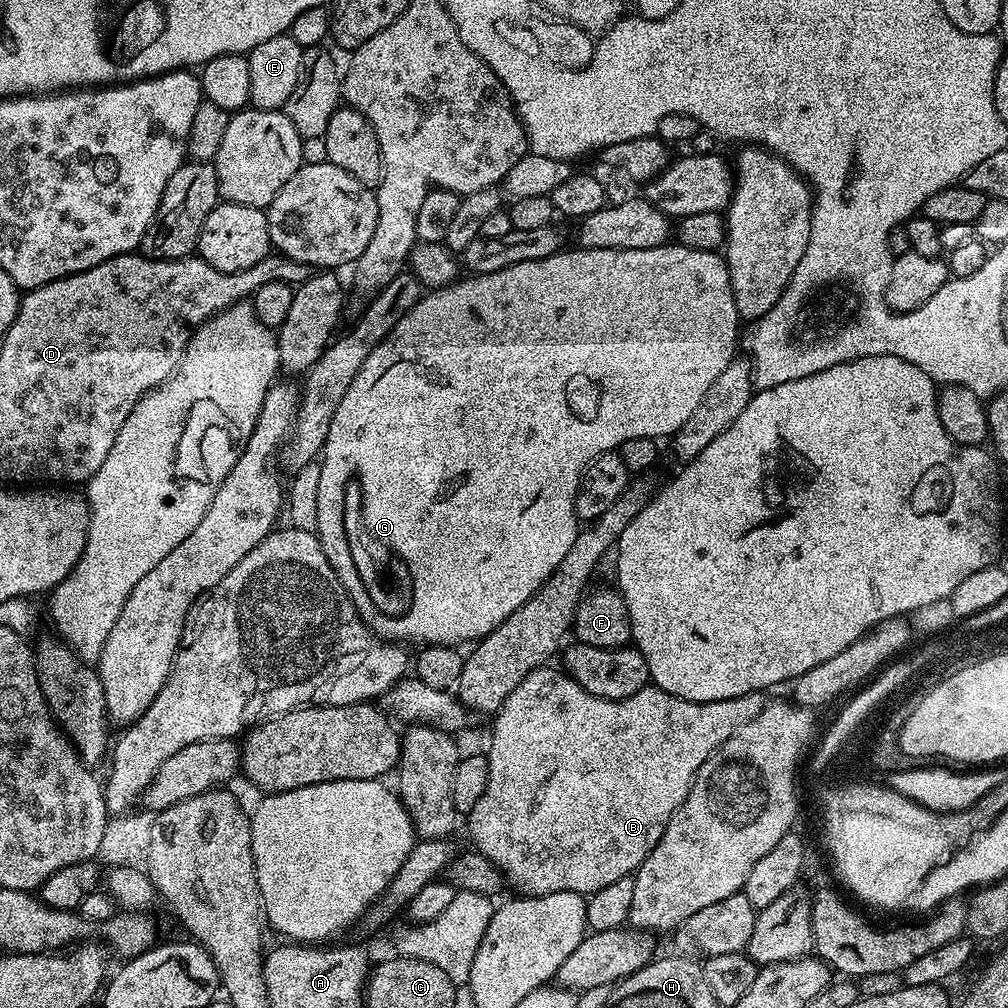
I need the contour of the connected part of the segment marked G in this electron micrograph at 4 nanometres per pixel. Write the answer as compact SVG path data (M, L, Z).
M669 242L669 243L667 243L667 244L663 244L663 245L662 245L662 246L661 246L661 248L647 248L647 249L646 249L646 250L594 250L594 249L593 249L593 248L581 248L581 247L579 247L579 246L576 246L576 247L573 247L573 249L574 249L574 250L573 250L573 252L568 252L568 251L569 251L569 250L561 250L561 251L558 251L558 252L555 252L555 253L554 253L554 255L553 255L553 256L547 256L547 257L546 257L546 258L542 258L542 259L541 259L541 260L531 260L531 261L530 261L530 262L518 262L518 263L517 263L517 264L515 264L515 265L514 265L514 266L506 266L506 270L494 270L494 271L493 271L493 272L491 272L491 273L490 273L490 274L472 274L472 275L469 275L469 276L468 276L468 277L467 277L467 278L468 278L468 279L469 279L469 280L464 280L464 279L465 279L465 278L462 278L462 279L459 279L459 280L458 280L458 281L457 281L457 282L456 282L456 283L455 283L455 284L448 284L448 285L446 285L446 286L445 286L445 287L444 287L444 288L434 288L434 289L431 289L431 290L428 290L428 291L425 291L425 292L424 292L424 293L423 293L423 295L421 295L421 298L420 298L420 301L419 301L419 302L418 302L418 303L417 303L417 304L416 304L416 305L414 305L414 307L412 307L412 309L411 309L411 310L409 310L409 311L408 311L408 313L406 313L406 315L404 315L404 317L403 317L403 318L402 318L402 322L398 322L398 326L394 326L394 330L390 330L390 334L389 334L389 335L388 335L388 336L387 336L387 337L386 337L386 339L385 339L385 340L383 340L383 341L382 341L382 343L380 343L380 345L378 345L378 346L377 346L377 347L376 347L376 349L375 349L375 350L374 350L374 354L370 354L370 358L366 358L366 362L365 362L365 363L364 363L364 365L363 365L363 366L362 366L362 370L358 370L358 374L357 374L357 375L356 375L356 377L354 377L354 378L353 378L353 380L352 380L352 381L351 381L351 382L350 382L350 390L346 390L346 394L345 394L345 396L343 396L343 397L342 397L342 402L338 402L338 410L334 410L334 418L333 418L333 419L332 419L332 421L331 421L331 422L330 422L330 434L326 434L326 442L325 442L325 443L324 443L324 451L323 451L323 453L322 453L322 459L321 459L321 460L320 460L320 461L319 461L319 463L320 463L320 466L321 466L321 478L320 478L320 479L319 479L319 481L318 481L318 522L317 522L317 528L316 528L316 530L315 530L315 533L316 533L316 535L317 535L317 536L319 536L319 538L320 538L320 545L321 545L321 546L322 546L322 550L323 550L323 551L324 551L324 553L325 553L325 554L326 554L326 558L327 558L327 559L328 559L328 561L329 561L329 562L330 562L330 566L331 566L331 567L332 567L332 569L333 569L333 570L334 570L334 571L335 571L335 572L336 572L336 573L337 573L337 574L338 574L338 578L339 578L339 579L340 579L340 581L341 581L341 582L342 582L342 586L343 586L343 587L344 587L344 588L345 588L345 589L346 589L346 591L348 591L348 593L349 593L349 594L350 594L350 598L351 598L351 599L352 599L352 601L353 601L353 602L354 602L354 606L355 606L355 607L356 607L356 609L357 609L357 610L358 610L358 614L359 614L359 615L360 615L360 616L361 616L361 617L362 617L362 619L364 619L364 623L365 623L365 624L367 624L367 625L368 625L368 627L369 627L369 628L371 628L371 629L372 629L372 631L373 631L373 632L375 632L375 633L376 633L376 635L378 635L378 636L383 636L383 637L384 637L384 639L386 639L386 640L391 640L391 641L393 641L393 642L409 642L409 641L408 641L408 640L413 640L413 642L414 642L414 643L416 643L416 646L427 646L427 645L430 645L430 644L451 644L451 645L453 645L453 646L465 646L465 645L464 645L464 644L468 644L468 643L469 643L469 644L468 644L468 645L471 645L471 644L472 644L472 643L473 643L473 642L477 642L477 641L479 641L479 640L481 640L481 639L483 639L483 637L484 637L484 636L486 636L486 635L488 635L488 634L490 634L490 633L491 633L491 632L492 632L492 631L493 631L493 630L494 630L494 629L495 629L495 628L496 628L496 627L498 627L498 626L500 626L500 625L502 625L502 622L504 622L504 621L506 621L506 620L507 620L507 619L508 619L508 618L510 618L510 616L511 616L511 615L512 615L512 614L514 614L514 612L515 612L515 611L516 611L516 610L518 610L518 608L519 608L519 607L520 607L520 606L522 606L522 605L523 605L523 604L524 604L524 603L526 603L526 602L527 602L527 601L528 601L528 600L529 600L529 599L530 599L530 598L531 598L531 597L532 597L532 595L533 595L533 594L534 594L534 593L536 593L536 592L537 592L537 591L539 591L539 589L540 589L540 587L542 587L542 585L543 585L543 584L544 584L544 583L545 583L545 582L547 582L547 580L548 580L548 579L549 579L549 578L550 578L550 576L551 576L551 575L552 575L552 574L554 574L554 572L555 572L555 571L556 571L556 570L557 570L557 568L558 568L558 564L559 564L559 563L560 563L560 562L562 562L562 558L564 558L564 557L565 557L565 555L566 555L566 554L567 554L567 553L569 553L569 549L570 549L570 546L573 546L573 545L574 545L574 540L575 540L575 538L576 538L576 535L577 535L577 533L578 533L578 521L577 521L577 518L576 518L576 491L577 491L577 490L578 490L578 486L579 486L579 485L580 485L580 479L582 479L582 478L583 478L583 477L584 477L584 470L585 470L585 468L587 468L587 467L588 467L588 465L589 465L589 464L591 464L591 463L592 463L592 461L593 461L593 460L597 460L597 459L598 459L598 458L599 458L599 456L601 456L601 455L602 455L602 454L606 454L606 453L607 453L607 452L615 452L615 451L617 451L617 450L618 450L618 449L620 449L620 447L621 447L621 446L622 446L622 442L626 442L626 441L627 441L627 440L629 440L629 439L630 439L630 438L650 438L650 439L651 439L651 440L656 440L656 439L657 439L657 438L661 438L661 437L660 437L660 436L665 436L665 438L671 438L671 437L673 437L673 436L675 436L675 434L676 434L676 432L677 432L677 431L678 431L678 429L679 429L679 428L681 428L681 427L682 427L682 426L683 426L683 425L684 425L684 423L685 423L685 422L686 422L686 418L690 418L690 414L694 414L694 410L698 410L698 406L699 406L699 405L700 405L700 403L701 403L701 402L702 402L702 398L706 398L706 390L710 390L710 386L711 386L711 384L713 384L713 382L715 382L715 381L716 381L716 380L717 380L717 379L718 379L718 374L722 374L722 370L726 370L726 366L730 366L730 362L731 362L731 361L732 361L732 360L733 360L733 358L734 358L734 357L735 357L735 356L736 356L736 355L737 355L737 352L736 352L736 324L737 324L737 325L739 325L739 324L740 324L740 323L741 323L741 318L740 318L740 316L739 316L739 314L738 314L738 313L737 313L737 312L736 312L736 307L735 307L735 306L734 306L734 294L733 294L733 293L732 293L732 287L731 287L731 286L730 286L730 274L729 274L729 273L728 273L728 265L727 265L727 263L726 263L726 261L725 261L725 259L724 259L724 257L723 257L723 255L721 255L721 253L720 253L720 252L719 252L719 251L715 251L715 252L703 252L703 251L702 251L702 250L696 250L696 249L690 249L690 248L684 248L684 247L683 247L683 245L681 245L681 244L679 244L679 243L677 243L677 242Z

